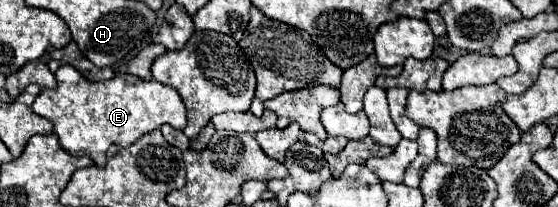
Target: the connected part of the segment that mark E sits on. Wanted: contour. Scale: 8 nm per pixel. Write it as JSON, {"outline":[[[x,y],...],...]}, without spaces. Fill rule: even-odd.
{"outline":[[[71,65],[59,67],[55,79],[57,87],[43,89],[31,109],[53,123],[65,151],[71,155],[87,155],[95,165],[105,165],[105,153],[111,145],[129,147],[141,135],[151,133],[165,123],[175,129],[185,129],[187,117],[181,97],[173,87],[155,79],[145,81],[135,75],[117,73],[113,79],[93,85]]]}

